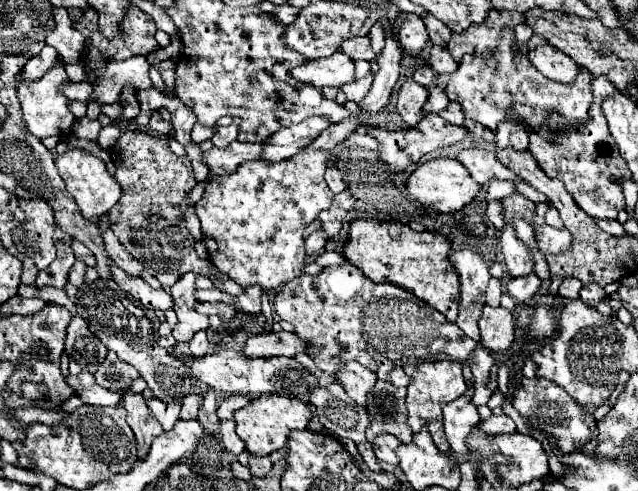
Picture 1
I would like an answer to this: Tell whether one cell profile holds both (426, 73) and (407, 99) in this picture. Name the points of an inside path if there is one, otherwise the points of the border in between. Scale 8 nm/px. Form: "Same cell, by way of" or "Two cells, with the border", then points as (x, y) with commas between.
Two cells, with the border (411, 76), (414, 78), (414, 81), (416, 81), (416, 83), (419, 83), (420, 85), (422, 85), (422, 87), (428, 88)

